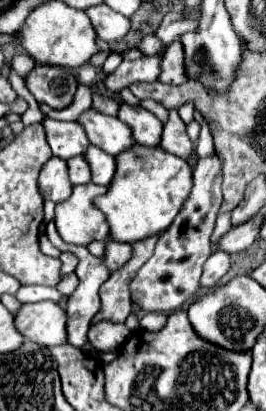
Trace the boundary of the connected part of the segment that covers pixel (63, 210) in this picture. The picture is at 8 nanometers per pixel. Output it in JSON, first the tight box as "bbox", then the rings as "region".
{"bbox":[55,183,109,245],"region":[[[95,183],[77,185],[75,193],[55,207],[55,225],[63,241],[89,245],[91,241],[109,241],[105,215],[93,205],[93,199],[105,195],[107,187]]]}

